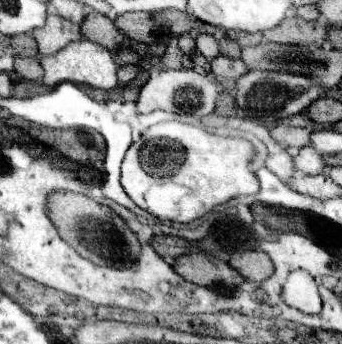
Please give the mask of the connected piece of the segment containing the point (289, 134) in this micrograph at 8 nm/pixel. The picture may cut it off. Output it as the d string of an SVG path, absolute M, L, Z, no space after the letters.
M277 127L273 129L273 137L277 139L277 143L285 145L285 147L305 147L309 143L309 129L295 129L295 127Z

